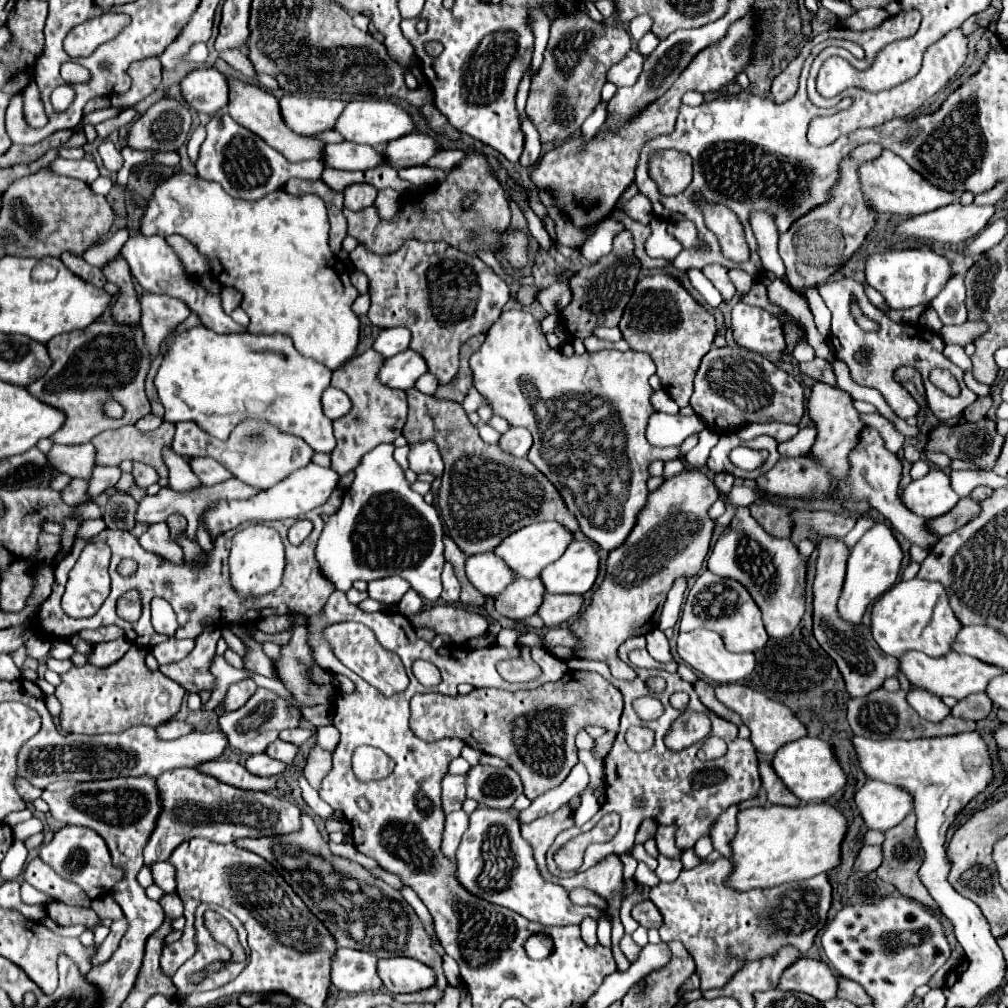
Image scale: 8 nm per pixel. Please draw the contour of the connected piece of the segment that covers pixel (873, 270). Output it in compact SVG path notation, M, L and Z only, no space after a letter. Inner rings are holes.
M930 248L888 250L886 254L872 254L866 262L866 278L876 288L890 308L912 308L934 300L952 278L952 262Z

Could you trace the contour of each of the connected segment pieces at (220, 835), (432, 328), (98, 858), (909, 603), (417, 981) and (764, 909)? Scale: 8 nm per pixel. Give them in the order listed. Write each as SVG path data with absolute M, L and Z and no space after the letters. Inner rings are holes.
M174 768L158 776L162 798L162 814L156 830L144 848L144 866L152 868L156 862L170 858L174 848L190 838L208 838L218 844L230 844L238 838L264 838L282 836L300 830L300 808L266 792L248 792L228 786L194 768ZM250 824L260 824L250 826Z
M406 240L396 252L384 256L372 254L362 244L358 244L350 252L350 262L368 276L368 294L372 298L368 310L370 322L380 328L408 328L414 338L414 350L424 356L430 372L438 378L440 384L448 384L458 374L460 344L466 342L470 336L488 330L500 316L502 308L510 302L510 286L490 266L486 266L478 256L464 254L444 242Z
M64 826L64 828L60 828L54 834L52 842L46 844L40 850L40 858L46 864L50 864L62 878L80 884L80 888L90 898L96 898L100 894L110 892L114 888L114 884L124 878L122 868L112 864L112 858L110 858L110 852L108 852L108 846L106 846L104 838L100 834L96 834L94 830L84 828L84 826Z
M900 580L882 594L872 608L872 636L886 654L896 658L910 650L920 650L934 658L946 656L952 650L952 642L960 628L962 624L948 604L946 590L930 580Z
M390 958L378 962L378 974L382 978L384 988L394 994L408 994L408 992L420 992L436 984L434 970L430 966L410 960L410 958Z
M718 858L714 862L698 864L692 870L682 870L682 874L670 884L662 882L650 888L650 900L664 920L658 928L662 942L680 940L690 954L702 960L712 960L712 968L696 968L702 980L702 990L724 986L744 962L772 956L784 944L808 952L818 930L826 924L826 914L832 902L828 874L746 892L726 886L726 874L730 874L730 860Z

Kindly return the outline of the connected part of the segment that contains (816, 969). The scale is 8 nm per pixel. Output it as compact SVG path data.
M804 958L792 964L780 978L780 990L796 990L806 992L820 1002L836 998L838 992L838 974L820 960Z

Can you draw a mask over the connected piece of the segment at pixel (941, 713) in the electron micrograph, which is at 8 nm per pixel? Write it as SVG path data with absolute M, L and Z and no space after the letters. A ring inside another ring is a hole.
M910 684L910 692L908 692L906 700L922 718L932 720L932 722L940 722L950 714L950 708L942 702L942 698L938 698L936 694L930 694L928 690L922 690L914 684Z

